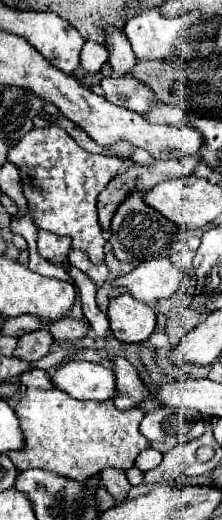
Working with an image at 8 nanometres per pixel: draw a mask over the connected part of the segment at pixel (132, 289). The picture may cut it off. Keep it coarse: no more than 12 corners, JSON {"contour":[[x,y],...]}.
{"contour":[[151,259],[119,277],[133,297],[155,303],[181,291],[185,273]]}

